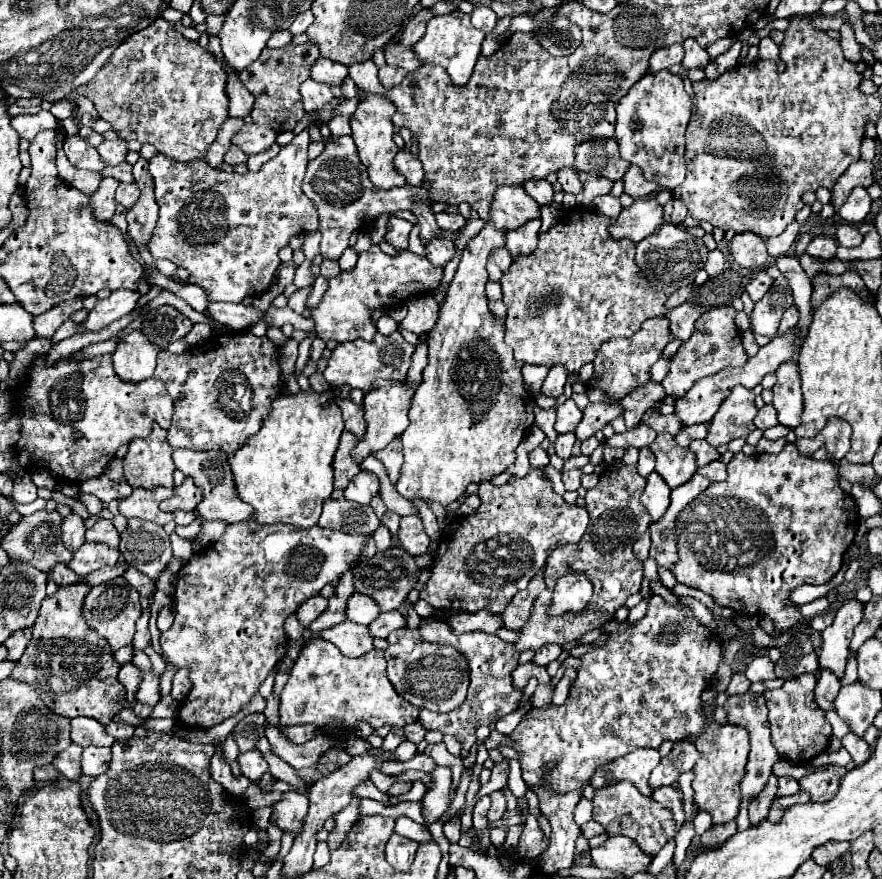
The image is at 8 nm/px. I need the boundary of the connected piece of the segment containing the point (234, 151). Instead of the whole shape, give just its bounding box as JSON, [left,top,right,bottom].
[224,146,248,166]

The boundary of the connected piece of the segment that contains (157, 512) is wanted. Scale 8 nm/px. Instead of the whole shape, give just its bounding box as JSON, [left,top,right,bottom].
[120,488,174,524]

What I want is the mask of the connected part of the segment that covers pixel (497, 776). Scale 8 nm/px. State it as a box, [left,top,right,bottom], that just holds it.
[477,758,508,801]

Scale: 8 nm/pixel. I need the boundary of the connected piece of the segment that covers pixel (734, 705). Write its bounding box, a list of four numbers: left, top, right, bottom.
[724,692,780,798]

